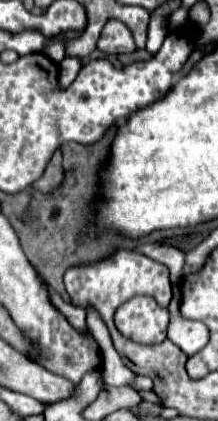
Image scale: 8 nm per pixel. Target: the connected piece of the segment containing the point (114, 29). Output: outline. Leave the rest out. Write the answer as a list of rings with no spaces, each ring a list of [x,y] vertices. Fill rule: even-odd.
[[[109,20],[105,24],[97,48],[105,54],[131,54],[137,50],[131,32],[117,20]]]

